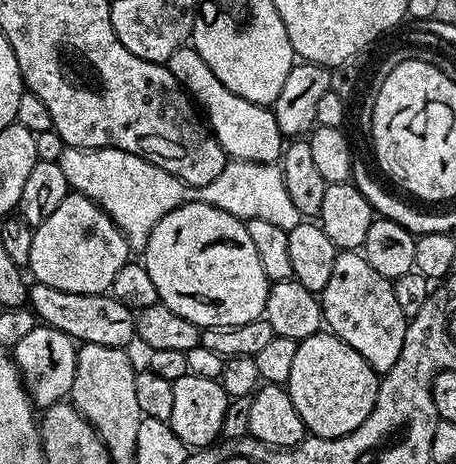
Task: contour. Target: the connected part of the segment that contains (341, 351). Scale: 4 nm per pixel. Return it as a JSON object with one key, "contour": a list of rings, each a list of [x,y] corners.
{"contour":[[[319,332],[299,341],[296,361],[288,383],[290,399],[296,404],[307,431],[315,438],[339,438],[364,424],[376,404],[379,375],[344,340]]]}

